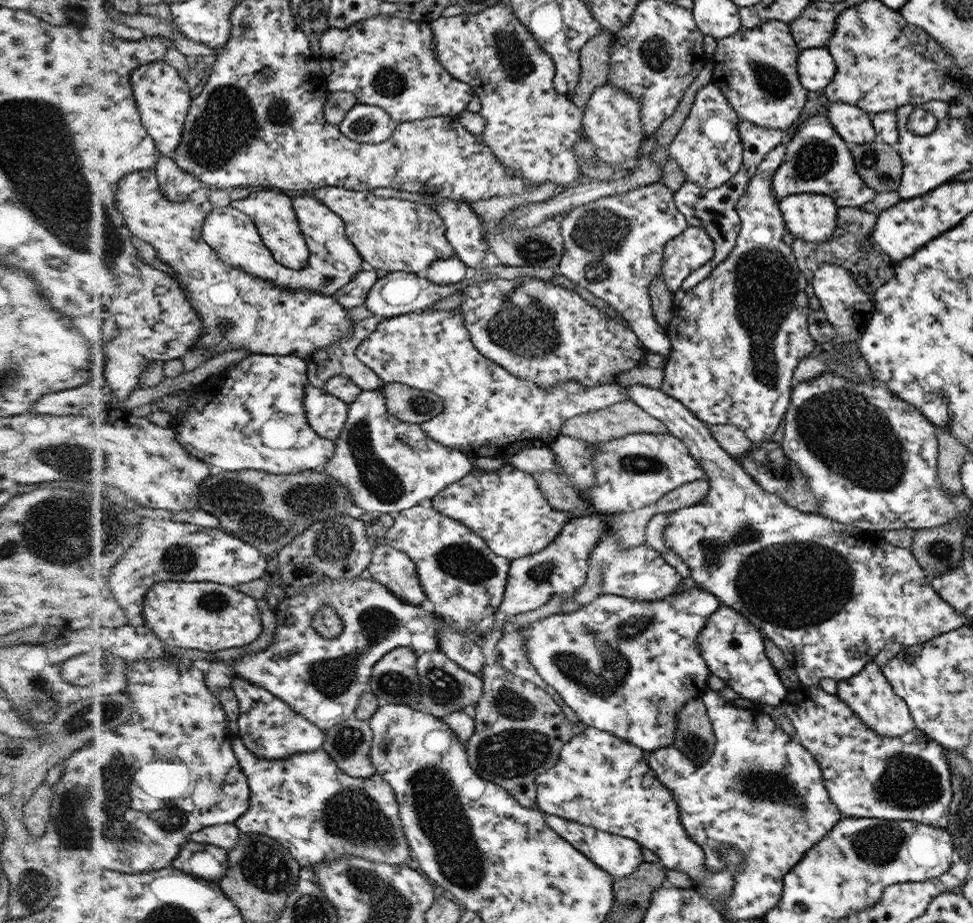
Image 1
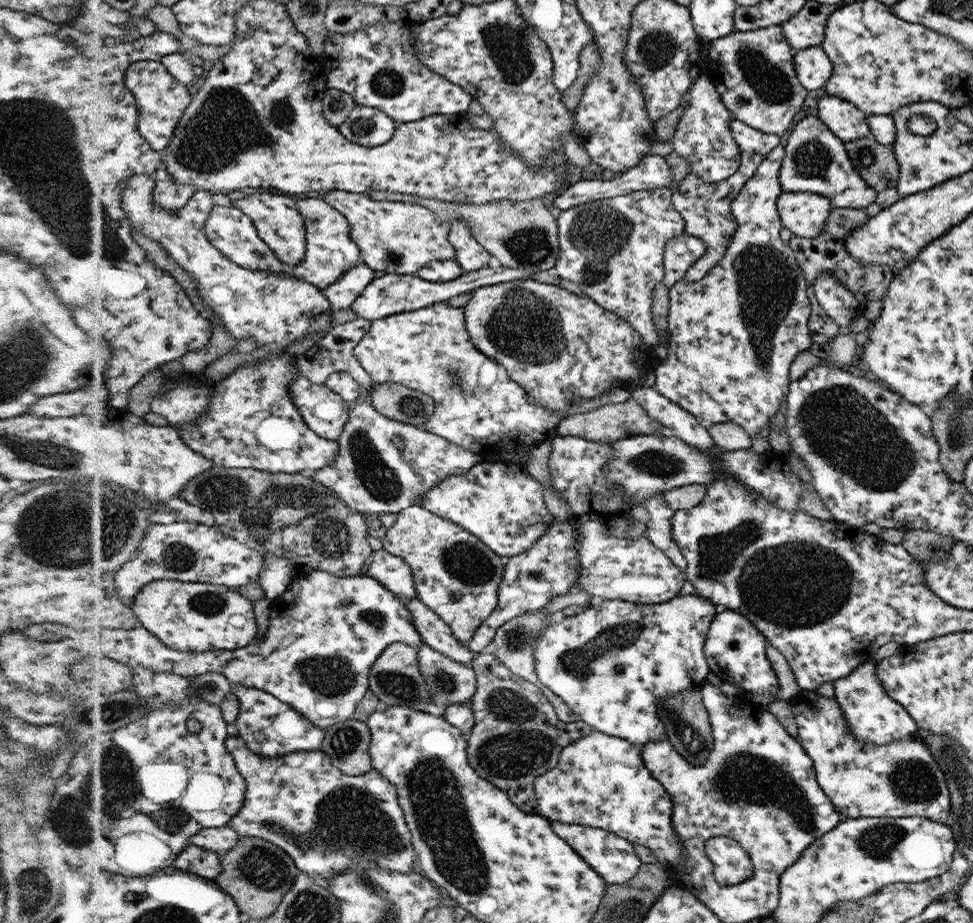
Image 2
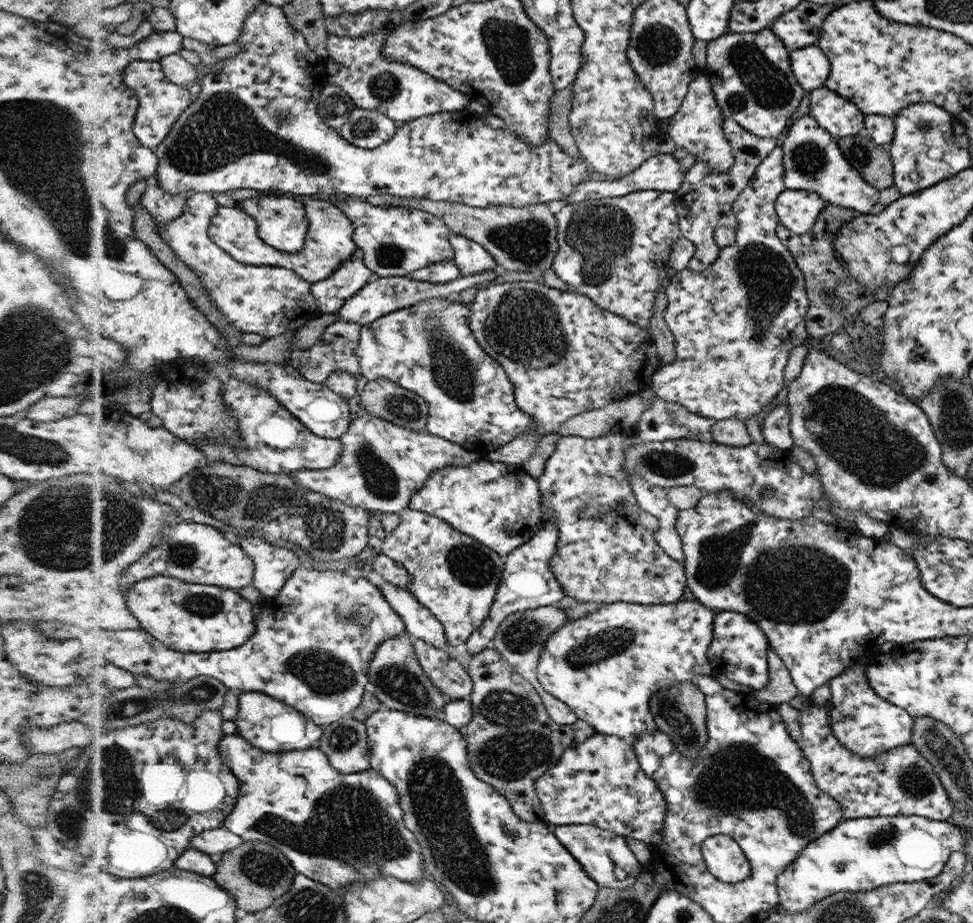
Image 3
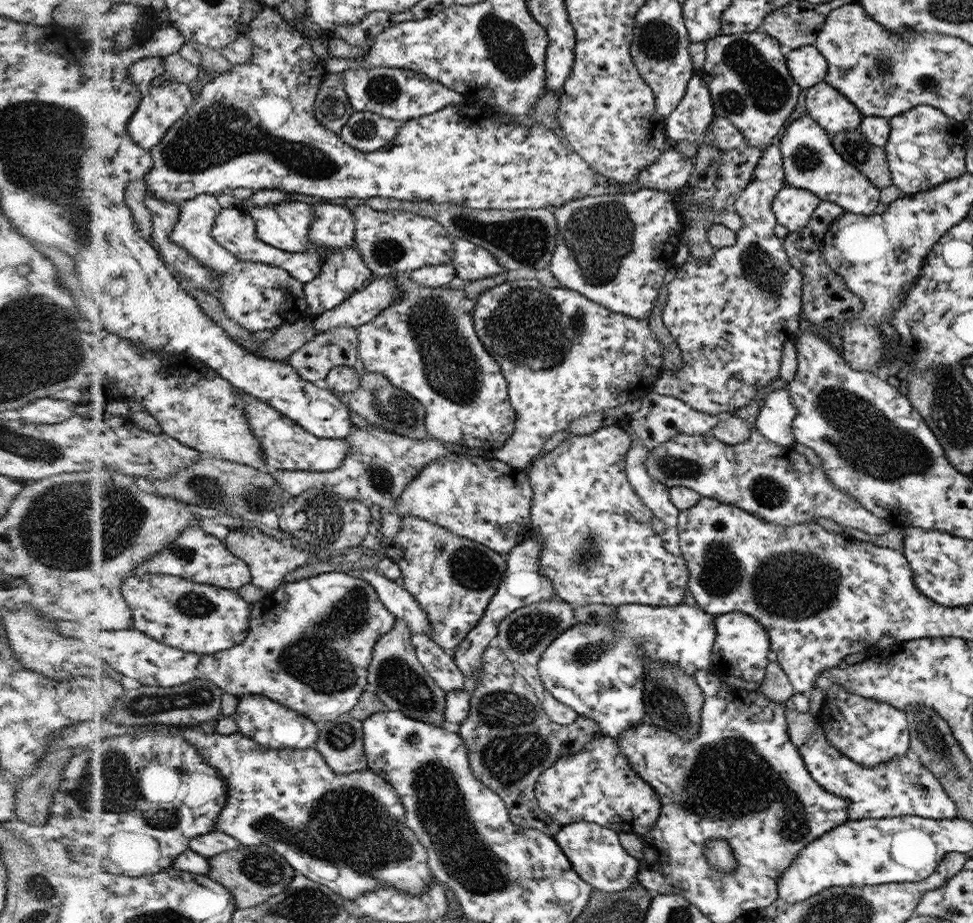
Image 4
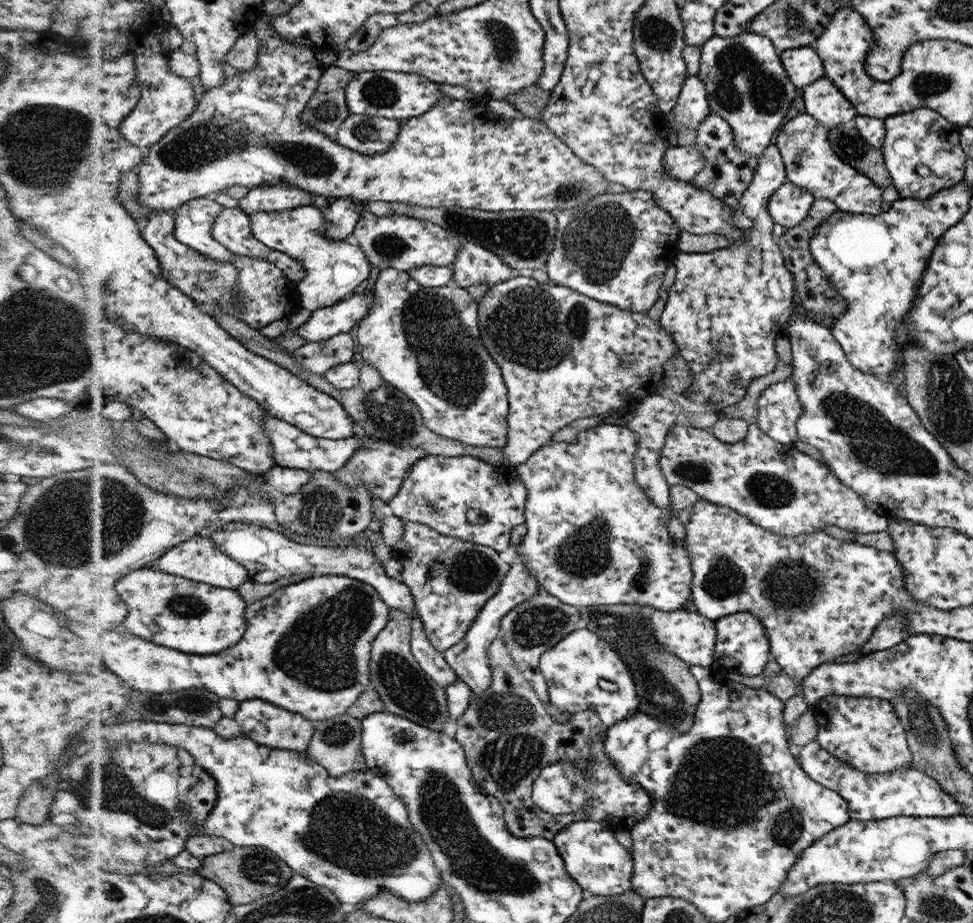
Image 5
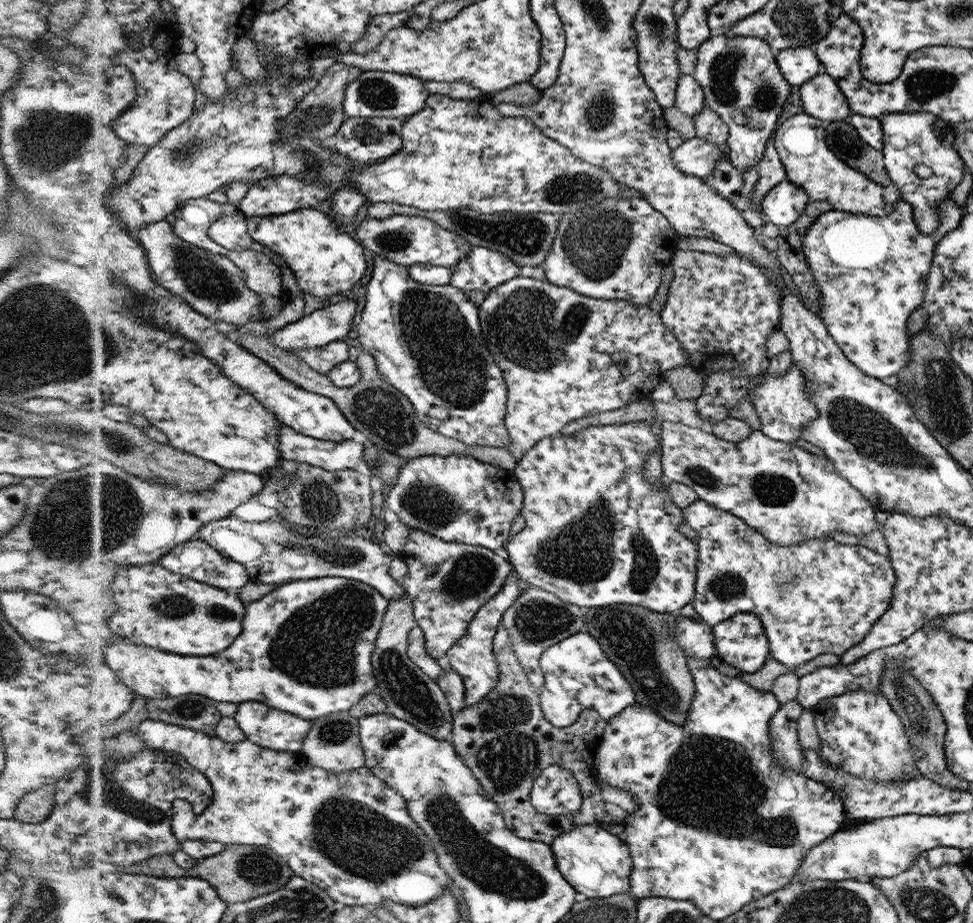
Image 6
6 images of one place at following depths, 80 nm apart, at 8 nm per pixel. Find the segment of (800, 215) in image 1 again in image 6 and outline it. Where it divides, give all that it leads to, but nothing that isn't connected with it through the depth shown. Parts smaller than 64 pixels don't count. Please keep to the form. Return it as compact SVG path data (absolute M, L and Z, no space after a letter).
M783 180L765 196L761 212L766 217L766 222L779 228L788 227L799 220L809 202L810 197L804 189L791 181Z

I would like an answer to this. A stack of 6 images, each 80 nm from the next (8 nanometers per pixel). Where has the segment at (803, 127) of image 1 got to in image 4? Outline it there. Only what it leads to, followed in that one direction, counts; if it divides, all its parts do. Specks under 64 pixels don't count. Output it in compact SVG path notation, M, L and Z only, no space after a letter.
M804 115L795 119L788 128L784 129L784 134L780 138L779 148L783 153L783 164L786 169L786 186L794 188L808 189L816 193L822 200L840 205L845 212L851 212L861 215L870 215L876 212L876 206L882 198L882 190L871 183L871 180L856 170L854 166L848 164L843 159L843 155L836 152L832 135L821 126L810 115Z

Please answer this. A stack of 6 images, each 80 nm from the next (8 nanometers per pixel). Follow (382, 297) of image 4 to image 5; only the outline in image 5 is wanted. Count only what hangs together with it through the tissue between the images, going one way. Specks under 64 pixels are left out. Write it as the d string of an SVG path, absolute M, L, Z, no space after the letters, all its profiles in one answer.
M373 288L366 293L353 295L334 306L317 310L304 326L298 327L308 343L324 342L341 332L352 333L357 324L366 318L373 305Z

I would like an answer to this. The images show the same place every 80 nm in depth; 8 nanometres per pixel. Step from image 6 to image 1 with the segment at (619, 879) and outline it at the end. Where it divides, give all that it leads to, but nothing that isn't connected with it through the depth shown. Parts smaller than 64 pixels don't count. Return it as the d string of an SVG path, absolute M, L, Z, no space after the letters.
M544 814L547 824L555 829L564 840L567 840L571 845L585 853L592 861L595 861L604 872L611 873L614 880L618 877L631 875L638 870L640 864L644 861L642 853L643 846L639 841L632 840L628 837L618 836L616 833L601 831L600 829L589 827L585 824L576 823L572 820L566 820L562 816L555 814Z

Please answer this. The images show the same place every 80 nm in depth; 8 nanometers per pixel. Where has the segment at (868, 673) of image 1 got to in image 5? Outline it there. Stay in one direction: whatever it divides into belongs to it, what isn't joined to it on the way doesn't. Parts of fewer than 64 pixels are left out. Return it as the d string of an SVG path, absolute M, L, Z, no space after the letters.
M832 695L816 703L812 711L819 724L819 743L860 772L882 773L912 767L907 731L888 700Z

